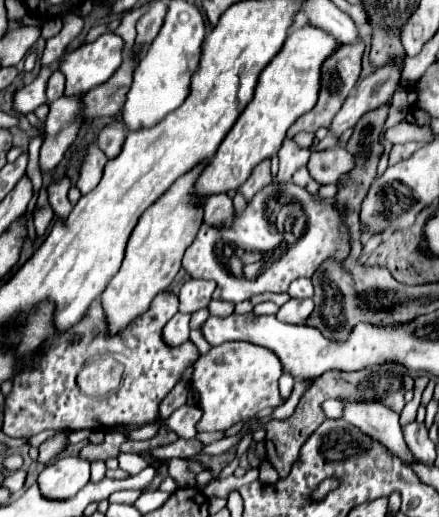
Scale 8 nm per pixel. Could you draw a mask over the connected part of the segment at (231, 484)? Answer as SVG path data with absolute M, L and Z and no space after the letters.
M247 470L242 477L231 475L224 479L214 478L206 486L203 494L211 498L213 496L227 498L231 491L238 490L241 486L253 482L253 470Z

